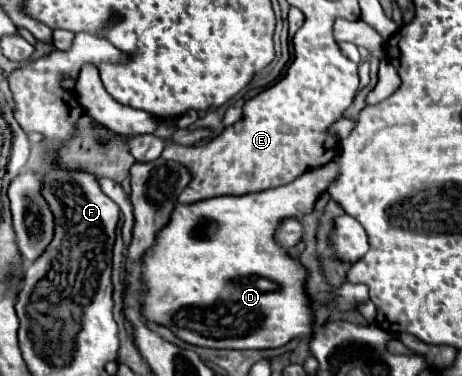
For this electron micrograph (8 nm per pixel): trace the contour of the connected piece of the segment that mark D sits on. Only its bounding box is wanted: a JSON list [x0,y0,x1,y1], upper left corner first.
[141,164,337,350]

